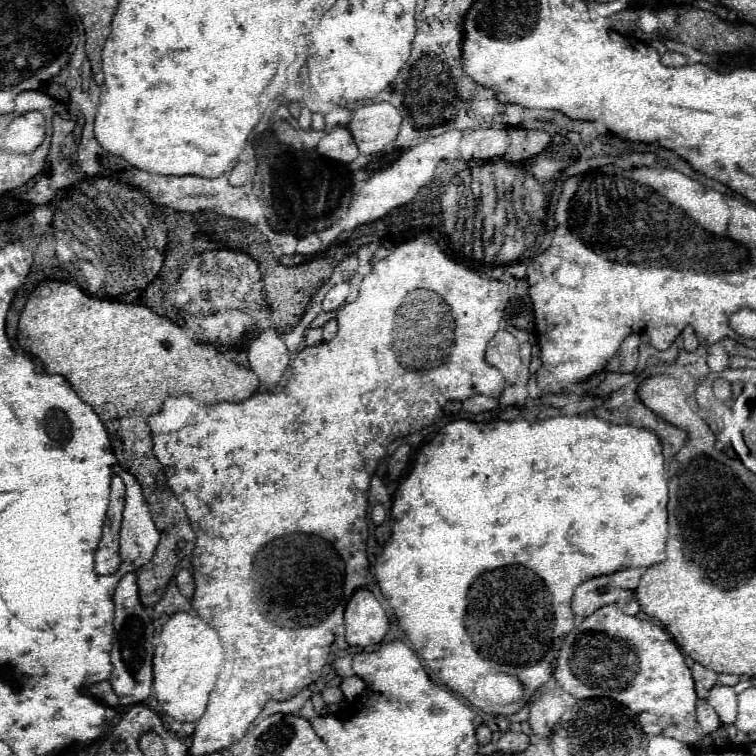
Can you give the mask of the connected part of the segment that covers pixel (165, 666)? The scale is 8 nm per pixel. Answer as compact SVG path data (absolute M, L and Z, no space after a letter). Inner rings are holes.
M177 611L161 631L161 643L155 651L155 697L163 709L177 721L199 721L207 697L223 667L223 643L219 633L195 611Z

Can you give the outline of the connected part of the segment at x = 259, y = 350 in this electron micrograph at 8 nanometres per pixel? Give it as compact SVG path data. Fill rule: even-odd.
M265 329L251 341L249 365L267 385L275 385L283 377L289 365L289 349L279 331Z

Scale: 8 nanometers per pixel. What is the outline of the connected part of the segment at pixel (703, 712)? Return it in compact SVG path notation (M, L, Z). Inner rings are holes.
M699 701L697 705L697 723L701 725L703 733L713 733L721 723L715 709L707 701Z

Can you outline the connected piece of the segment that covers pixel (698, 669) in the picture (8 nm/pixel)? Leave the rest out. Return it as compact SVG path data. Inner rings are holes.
M701 663L693 665L693 681L695 681L695 691L699 699L707 699L709 691L717 685L717 673L713 669L703 667Z

